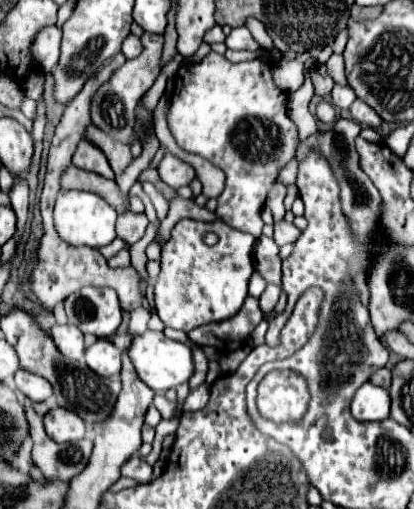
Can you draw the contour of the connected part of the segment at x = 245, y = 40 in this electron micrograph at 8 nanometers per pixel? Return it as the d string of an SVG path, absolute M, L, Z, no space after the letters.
M236 27L232 33L226 37L228 49L246 49L246 51L256 51L258 43L252 37L252 33L246 27Z

